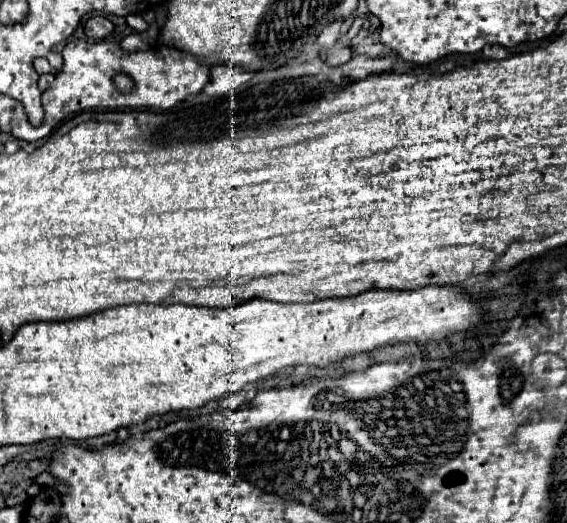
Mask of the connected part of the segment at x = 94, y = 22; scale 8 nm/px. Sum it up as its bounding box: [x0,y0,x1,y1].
[84,16,114,40]

